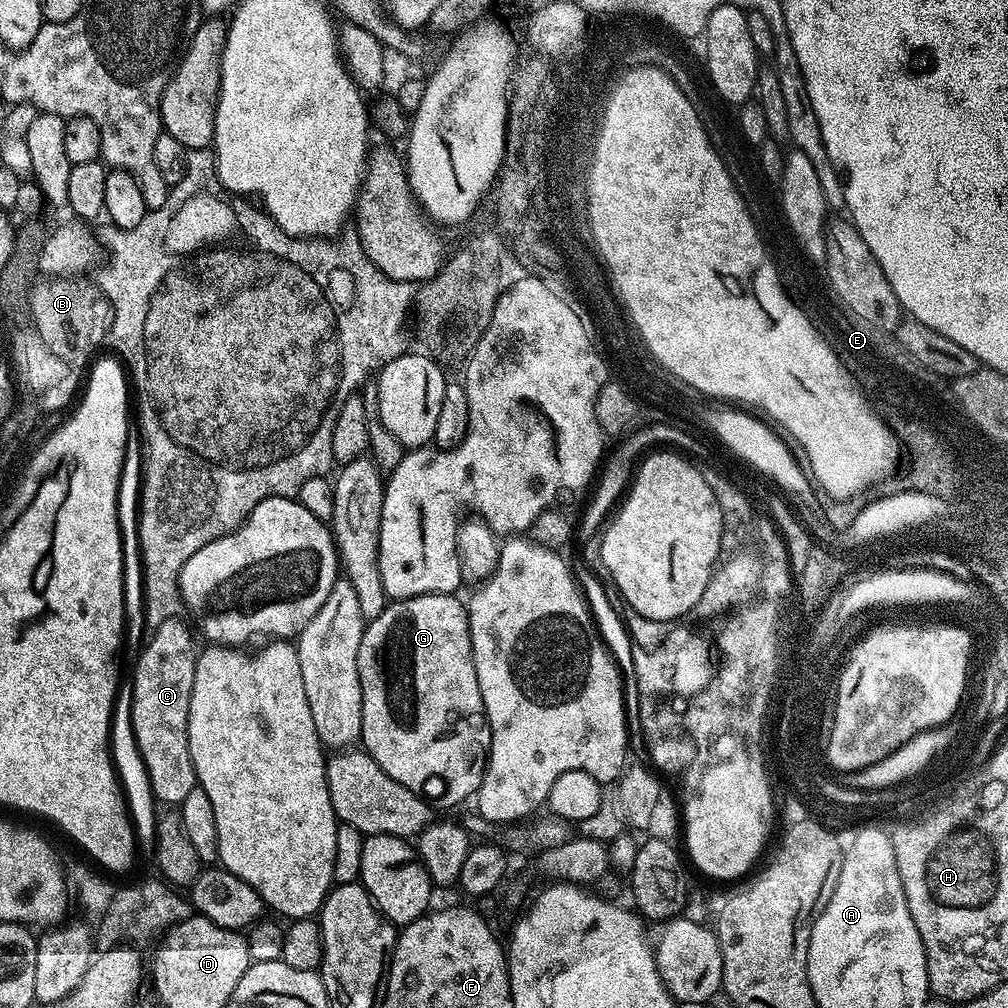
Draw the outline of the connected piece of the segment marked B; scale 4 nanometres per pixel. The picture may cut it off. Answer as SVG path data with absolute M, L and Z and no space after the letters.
M53 277L41 279L32 290L30 308L32 310L32 320L34 322L35 335L42 339L47 347L50 345L50 336L66 336L66 326L72 326L72 330L86 330L88 332L88 359L100 348L100 344L105 343L110 323L111 310L107 299L94 284L84 282L80 278Z

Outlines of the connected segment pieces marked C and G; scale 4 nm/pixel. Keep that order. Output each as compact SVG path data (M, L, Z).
M171 616L150 633L148 645L136 660L136 680L131 681L134 738L155 799L161 805L168 804L164 806L178 806L190 790L198 787L188 741L190 694L194 690L198 647L191 630L182 621L180 616Z
M427 592L424 596L411 596L405 600L392 600L378 614L378 618L367 621L362 642L358 646L358 678L362 686L362 730L360 740L363 751L378 762L394 782L402 782L406 790L414 790L424 797L429 804L444 808L452 808L463 800L471 801L480 788L484 777L484 767L488 764L488 751L492 745L492 731L488 725L488 719L484 713L482 702L482 690L478 690L478 674L474 670L474 658L472 657L472 639L468 629L468 609L465 601L459 600L456 594L447 592Z

